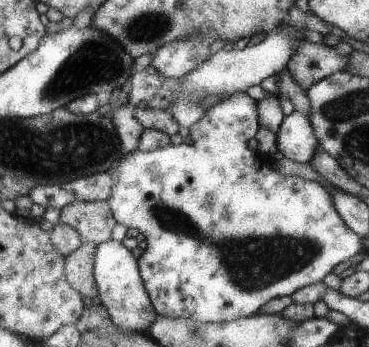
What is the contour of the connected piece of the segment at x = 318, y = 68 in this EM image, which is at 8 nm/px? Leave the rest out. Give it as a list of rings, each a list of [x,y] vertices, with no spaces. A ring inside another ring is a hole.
[[[302,40],[295,47],[295,54],[287,69],[302,88],[309,90],[321,79],[337,71],[349,71],[349,55],[338,55],[332,47]]]

